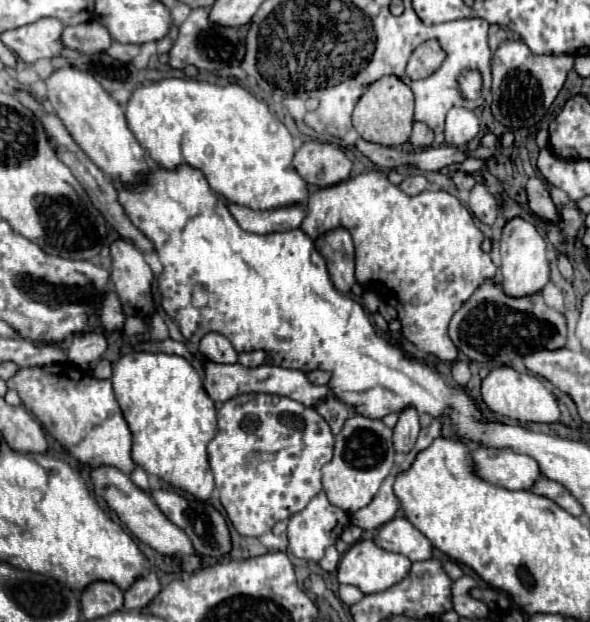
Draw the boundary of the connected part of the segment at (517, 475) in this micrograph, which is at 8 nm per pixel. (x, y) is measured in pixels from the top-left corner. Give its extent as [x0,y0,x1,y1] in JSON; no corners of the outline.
[474,447,540,489]

